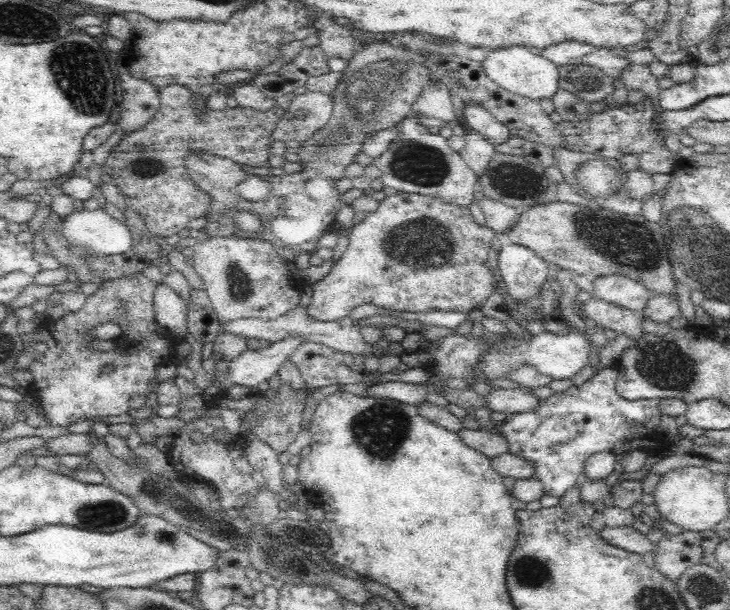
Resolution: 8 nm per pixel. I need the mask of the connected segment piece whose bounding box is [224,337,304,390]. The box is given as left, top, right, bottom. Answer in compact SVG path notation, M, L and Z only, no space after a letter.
M288 337L277 343L270 343L263 349L258 350L245 350L242 354L236 356L228 362L228 370L226 370L226 379L232 385L240 385L243 387L248 387L254 390L260 382L269 379L272 374L277 374L279 372L280 364L289 358L290 354L298 344L301 344L304 340L300 337Z

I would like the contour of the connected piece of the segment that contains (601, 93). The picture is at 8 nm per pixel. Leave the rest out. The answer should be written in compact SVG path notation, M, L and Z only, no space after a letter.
M586 64L557 66L559 89L566 90L581 100L601 102L614 91L612 77L602 70Z

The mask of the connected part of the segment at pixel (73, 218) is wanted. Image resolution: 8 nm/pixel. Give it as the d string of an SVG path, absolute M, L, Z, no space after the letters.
M101 207L97 210L74 208L74 212L62 217L61 222L59 235L79 252L86 249L112 255L126 252L131 247L132 235L126 224L108 215Z

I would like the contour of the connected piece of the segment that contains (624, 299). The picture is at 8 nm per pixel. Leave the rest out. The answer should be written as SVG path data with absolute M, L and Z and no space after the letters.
M623 274L592 277L594 298L607 300L637 313L646 308L652 292L639 280Z

